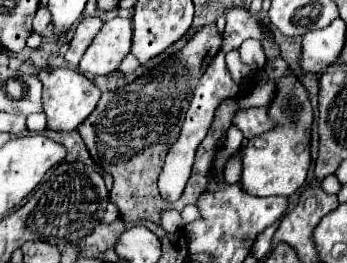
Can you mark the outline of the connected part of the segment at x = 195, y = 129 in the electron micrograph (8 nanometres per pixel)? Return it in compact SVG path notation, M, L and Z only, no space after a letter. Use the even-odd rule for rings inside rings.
M219 51L219 53L215 55L215 59L211 61L209 69L203 73L203 77L201 77L201 81L199 81L199 85L197 85L197 89L195 89L195 93L193 93L193 99L191 99L189 109L187 109L185 123L183 123L183 127L181 127L181 135L179 135L179 139L175 141L175 145L169 149L167 159L165 159L165 167L163 167L161 175L159 175L159 193L161 193L167 201L177 201L177 199L181 197L183 187L185 187L185 183L187 183L187 179L189 179L189 173L191 173L191 165L193 165L195 151L197 151L199 143L205 139L205 135L207 135L207 131L209 131L209 127L211 127L213 113L215 113L217 105L219 105L223 99L227 99L227 97L235 99L235 97L239 97L239 95L241 95L241 87L231 79L231 75L229 75L229 71L227 71L227 65L225 65L225 57L223 57L223 53Z

